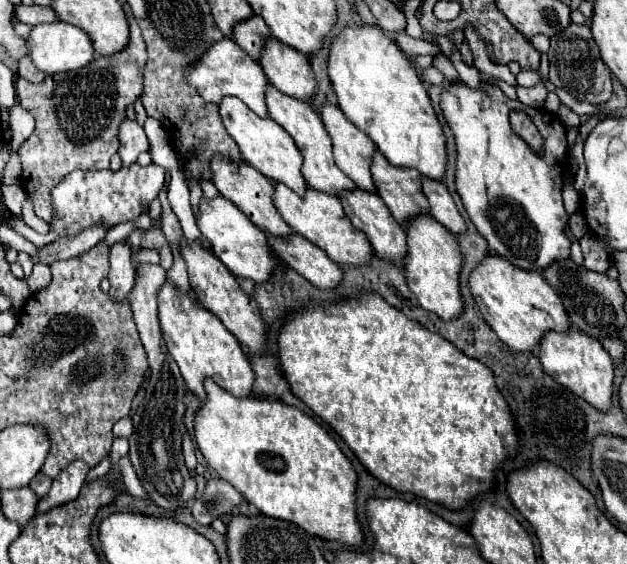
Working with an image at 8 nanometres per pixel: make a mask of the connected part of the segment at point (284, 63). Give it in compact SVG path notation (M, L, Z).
M269 36L263 44L259 64L269 82L289 96L307 102L317 90L307 56L273 36Z

